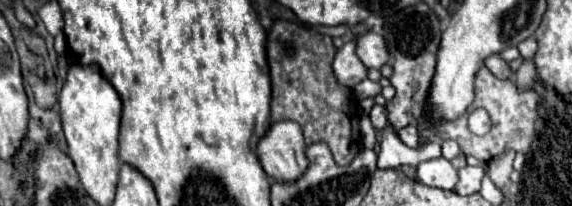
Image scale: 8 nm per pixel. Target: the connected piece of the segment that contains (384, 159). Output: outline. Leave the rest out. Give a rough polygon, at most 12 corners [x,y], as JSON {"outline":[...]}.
{"outline":[[393,128],[383,130],[379,168],[417,166],[439,158],[441,146],[405,146]]}

